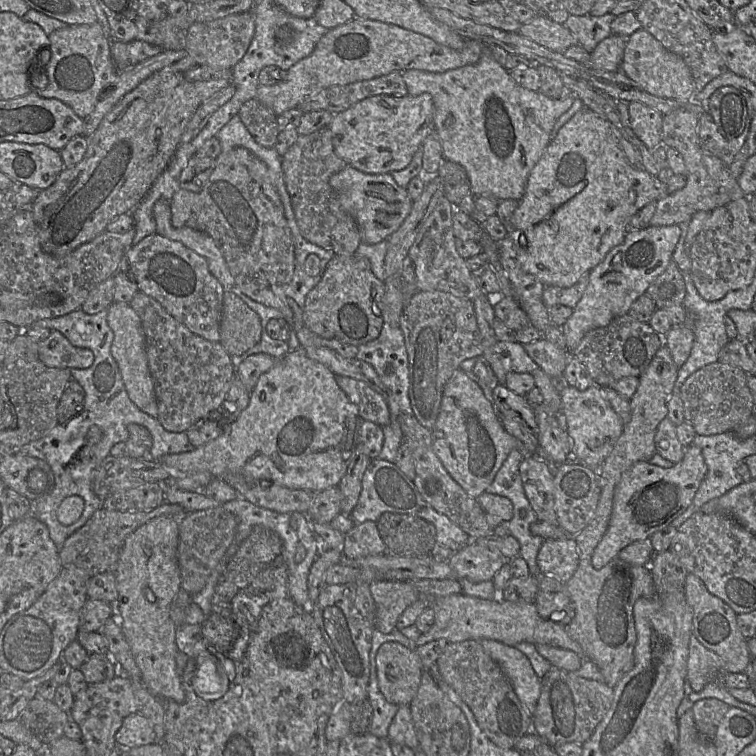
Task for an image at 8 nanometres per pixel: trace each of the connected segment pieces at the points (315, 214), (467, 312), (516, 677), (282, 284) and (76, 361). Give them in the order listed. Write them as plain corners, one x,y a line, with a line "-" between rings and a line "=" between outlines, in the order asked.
323,127
311,134
299,135
281,157
281,165
295,218
304,238
334,254
354,254
362,241
358,226
342,208
329,184
330,177
348,165
334,151
330,128
=
416,291
408,300
401,319
400,328
408,354
409,399
411,409
418,422
425,428
434,428
439,412
443,388
453,372
461,369
463,361
483,356
483,338
477,324
473,303
463,297
443,291
=
491,639
479,640
484,651
500,666
520,702
532,715
541,691
541,680
527,656
511,645
=
244,147
221,151
204,187
199,192
181,187
169,204
175,227
193,228
213,238
243,294
279,310
293,325
286,289
295,268
294,241
280,194
261,159
=
56,330
38,343
38,353
41,362
50,368
86,369
94,362
94,354
90,349
74,347

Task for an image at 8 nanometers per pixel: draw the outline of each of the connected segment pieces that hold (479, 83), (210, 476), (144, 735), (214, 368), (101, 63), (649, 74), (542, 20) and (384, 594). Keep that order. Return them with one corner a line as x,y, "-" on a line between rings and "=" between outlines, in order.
485,52
474,64
445,72
410,69
403,71
402,76
408,94
429,93
432,96
434,129
441,139
443,157
465,169
475,196
496,198
499,201
522,199
529,174
551,141
551,133
557,120
574,102
573,93
566,99
554,99
540,91
520,86
501,64
500,58
491,52
=
301,348
292,349
263,373
250,391
248,406
214,440
190,452
168,454
159,461
179,488
201,491
212,480
223,476
240,476
247,483
268,480
290,489
305,489
313,493
336,487
345,475
356,453
361,451
358,440
360,423
358,408
336,382
336,375
324,364
308,358
=
140,713
128,715
123,719
115,734
119,749
133,749
155,742
155,731
151,722
=
137,292
129,305
140,317
145,333
148,366
157,397
157,419
169,432
186,432
207,419
225,400
236,378
236,365
232,361
232,356
220,342
211,342
192,333
184,324
170,315
157,300
143,292
=
68,25
48,35
49,63
45,66
48,84
43,89
33,89
39,96
55,98
66,105
83,120
93,112
98,100
116,81
119,71
111,57
110,38
102,25
=
644,29
637,30
626,38
620,70
638,87
657,97
691,101
697,93
691,70
685,61
667,50
=
537,14
529,22
522,24
518,33
561,54
570,46
579,45
569,29
562,24
551,21
543,14
=
373,581
369,590
376,607
375,629
382,633
396,628
402,612
421,597
419,591
406,581

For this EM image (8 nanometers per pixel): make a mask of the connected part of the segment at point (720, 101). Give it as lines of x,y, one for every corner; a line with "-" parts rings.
732,86
720,87
705,105
714,123
727,139
737,138
744,132
749,110
747,100
740,90

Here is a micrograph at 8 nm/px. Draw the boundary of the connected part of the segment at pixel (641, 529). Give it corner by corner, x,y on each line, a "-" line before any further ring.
694,444
686,447
683,459
671,468
649,461
634,464
623,474
615,489
612,515
606,533
592,554
593,566
602,568
629,544
650,539
652,534
666,528
692,504
706,473
701,449

